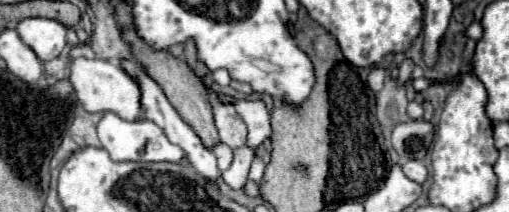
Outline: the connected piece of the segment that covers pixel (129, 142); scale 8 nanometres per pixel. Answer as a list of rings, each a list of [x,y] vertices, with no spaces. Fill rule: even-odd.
[[[105,113],[97,125],[99,141],[109,151],[113,161],[171,161],[181,163],[185,159],[185,151],[179,145],[173,145],[161,127],[153,125],[153,121],[125,121],[117,113]]]

